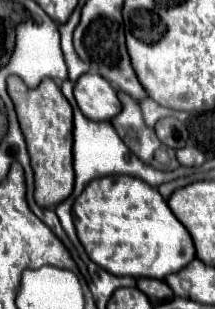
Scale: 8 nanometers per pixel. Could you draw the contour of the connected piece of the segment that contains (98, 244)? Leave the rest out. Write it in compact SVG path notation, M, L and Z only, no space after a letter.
M130 175L92 181L74 203L74 223L90 259L110 273L166 279L196 259L192 235L176 219L160 191Z

